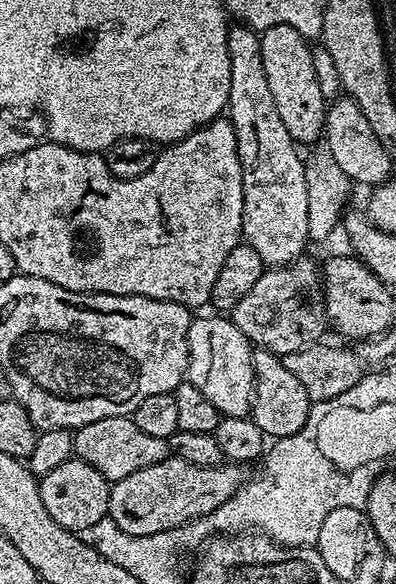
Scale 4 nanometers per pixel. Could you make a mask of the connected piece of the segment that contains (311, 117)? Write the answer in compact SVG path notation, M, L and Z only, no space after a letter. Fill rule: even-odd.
M274 24L260 34L260 43L262 65L266 67L266 80L270 83L270 93L274 95L278 116L282 116L282 124L286 124L286 132L290 132L290 136L298 144L319 143L324 133L324 117L328 115L329 103L322 96L322 88L318 88L318 76L314 76L314 60L309 39L304 38L302 32L298 32L298 28L290 24Z

